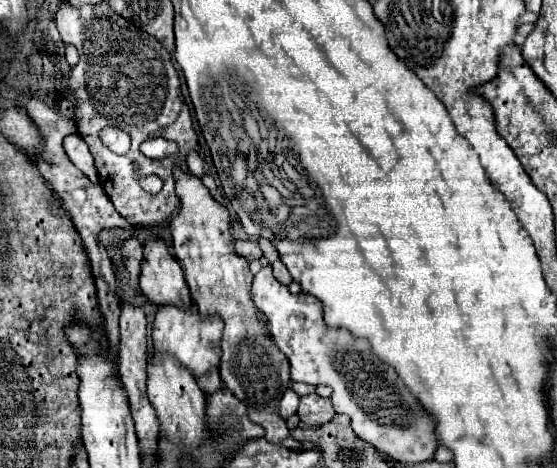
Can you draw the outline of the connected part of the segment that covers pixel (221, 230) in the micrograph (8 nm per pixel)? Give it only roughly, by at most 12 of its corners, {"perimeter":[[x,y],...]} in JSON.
{"perimeter":[[175,166],[175,256],[201,314],[225,322],[223,384],[297,450],[277,414],[289,362],[251,302],[229,210]]}

